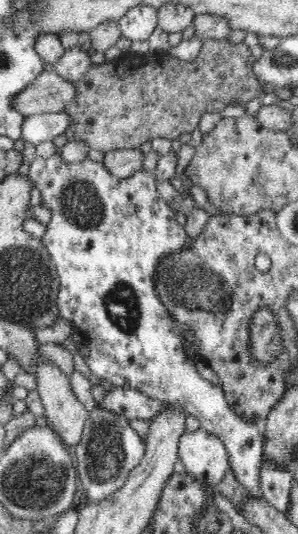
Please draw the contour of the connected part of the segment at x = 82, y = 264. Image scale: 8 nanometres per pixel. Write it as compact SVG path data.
M59 150L50 158L34 158L29 168L29 177L40 191L41 203L51 212L50 222L45 225L40 241L56 266L59 316L74 322L76 328L84 328L78 332L86 344L90 344L87 362L91 372L110 380L113 386L138 390L149 398L179 406L197 418L204 430L224 443L229 472L245 489L249 500L263 500L259 477L263 458L261 426L246 422L229 408L221 384L212 385L201 377L184 354L177 321L165 309L154 287L160 258L176 250L182 251L187 242L185 227L176 221L176 212L168 204L160 204L154 172L138 171L129 178L120 179L112 175L103 163L89 159L78 163L65 162Z

